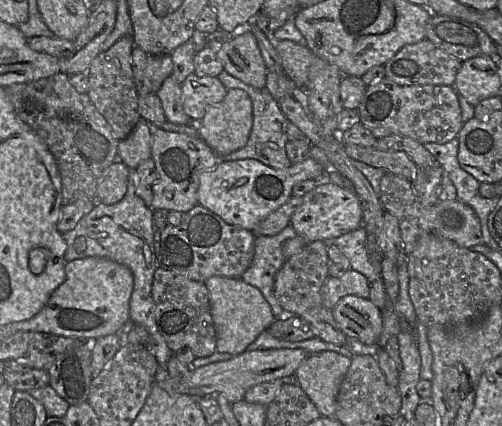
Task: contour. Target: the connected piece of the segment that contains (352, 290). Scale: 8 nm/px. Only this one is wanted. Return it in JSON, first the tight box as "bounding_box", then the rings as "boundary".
{"bounding_box":[321,269,370,309],"boundary":[[[349,269],[338,277],[327,277],[321,289],[322,303],[333,309],[340,299],[354,295],[369,298],[370,283],[361,273]]]}

